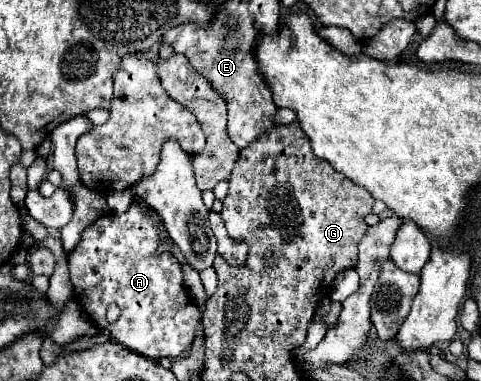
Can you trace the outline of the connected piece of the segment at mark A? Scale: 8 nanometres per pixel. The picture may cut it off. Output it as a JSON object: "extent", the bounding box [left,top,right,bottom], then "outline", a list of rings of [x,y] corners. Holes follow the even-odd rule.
{"extent":[69,202,199,358],"outline":[[[135,202],[125,214],[103,214],[95,224],[91,224],[83,234],[79,244],[69,254],[69,272],[71,272],[71,284],[73,284],[73,296],[75,300],[85,308],[89,318],[99,326],[111,330],[111,336],[127,346],[129,350],[151,358],[179,358],[183,350],[187,350],[193,344],[195,328],[199,326],[199,308],[193,306],[185,286],[183,286],[183,274],[181,266],[175,256],[169,252],[159,252],[157,246],[161,244],[161,226],[157,216],[147,216]],[[109,304],[117,304],[121,308],[121,316],[117,322],[109,324],[105,314]]]}

